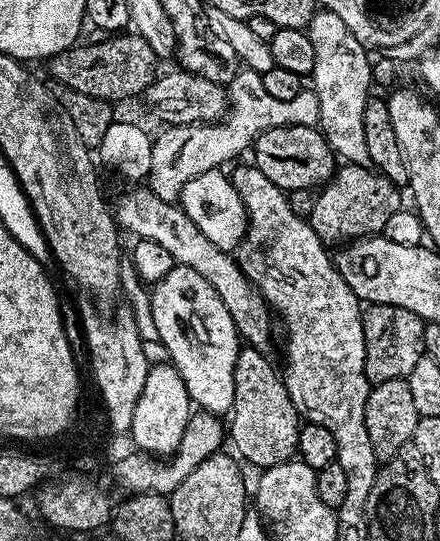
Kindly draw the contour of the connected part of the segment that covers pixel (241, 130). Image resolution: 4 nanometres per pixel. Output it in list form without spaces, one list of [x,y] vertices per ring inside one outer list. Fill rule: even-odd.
[[[239,68],[238,74],[230,80],[228,86],[228,105],[232,110],[227,112],[221,121],[211,121],[209,124],[189,126],[182,137],[186,144],[186,153],[190,157],[215,157],[218,161],[230,161],[253,146],[254,138],[259,133],[272,127],[312,126],[319,121],[319,97],[312,89],[303,89],[292,101],[276,99],[264,91],[262,74],[251,69]]]

